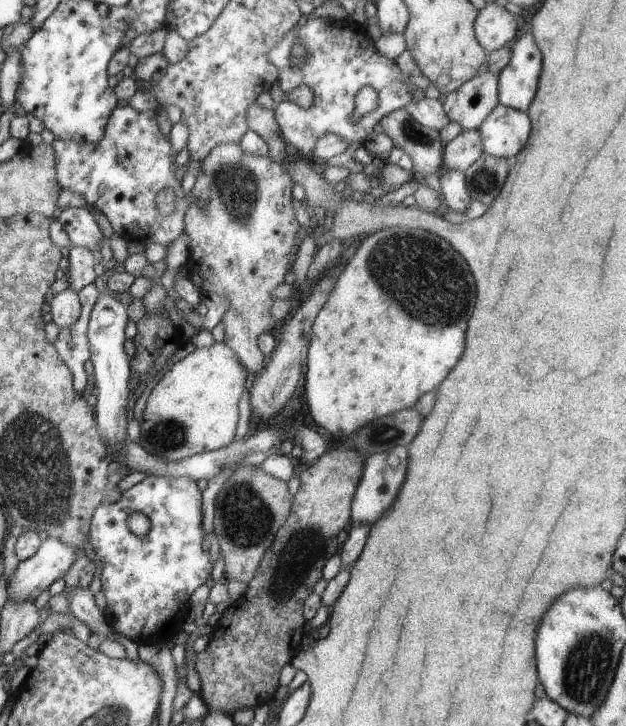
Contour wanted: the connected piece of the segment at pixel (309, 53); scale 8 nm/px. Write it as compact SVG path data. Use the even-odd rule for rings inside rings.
M321 17L308 18L300 28L291 27L289 32L285 32L285 36L267 52L267 62L273 64L279 70L279 76L276 79L279 88L284 93L291 92L297 86L307 86L313 92L313 101L308 108L301 108L293 102L282 100L274 107L275 120L280 128L283 139L289 146L291 153L299 156L301 159L307 159L308 163L315 165L313 159L313 146L317 144L317 138L321 138L323 134L333 133L341 136L348 144L353 142L361 142L365 140L365 136L372 132L373 126L379 122L381 116L385 116L387 112L395 109L403 109L403 106L411 100L413 90L425 90L430 82L419 74L405 74L401 72L401 68L395 63L395 59L383 58L377 54L375 45L363 31L361 23L348 22L347 20L336 20L325 22ZM294 44L302 44L305 47L305 60L299 68L292 70L289 62L289 50ZM369 86L373 88L377 94L377 106L375 109L359 117L359 120L351 122L351 114L355 106L354 98L357 92L363 87Z

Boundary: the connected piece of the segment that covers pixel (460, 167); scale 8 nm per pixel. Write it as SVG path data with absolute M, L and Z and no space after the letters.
M462 129L452 140L444 143L441 152L443 170L463 172L484 152L480 132L477 129Z

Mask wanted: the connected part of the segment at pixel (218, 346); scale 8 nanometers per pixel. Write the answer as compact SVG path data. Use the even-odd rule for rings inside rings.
M223 341L194 348L153 386L138 423L137 444L161 460L181 460L229 444L234 440L238 401L249 381L238 356Z

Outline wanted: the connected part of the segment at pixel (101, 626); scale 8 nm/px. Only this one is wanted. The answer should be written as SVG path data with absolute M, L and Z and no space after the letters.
M73 588L67 592L67 606L69 613L83 622L100 641L114 640L119 635L107 624L104 612L97 607L93 593L88 588Z

